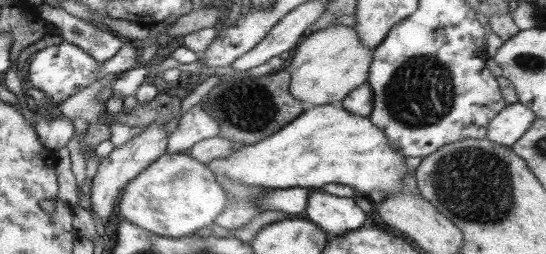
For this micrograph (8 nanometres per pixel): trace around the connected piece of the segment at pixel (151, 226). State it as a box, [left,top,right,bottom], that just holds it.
[117,152,226,238]

